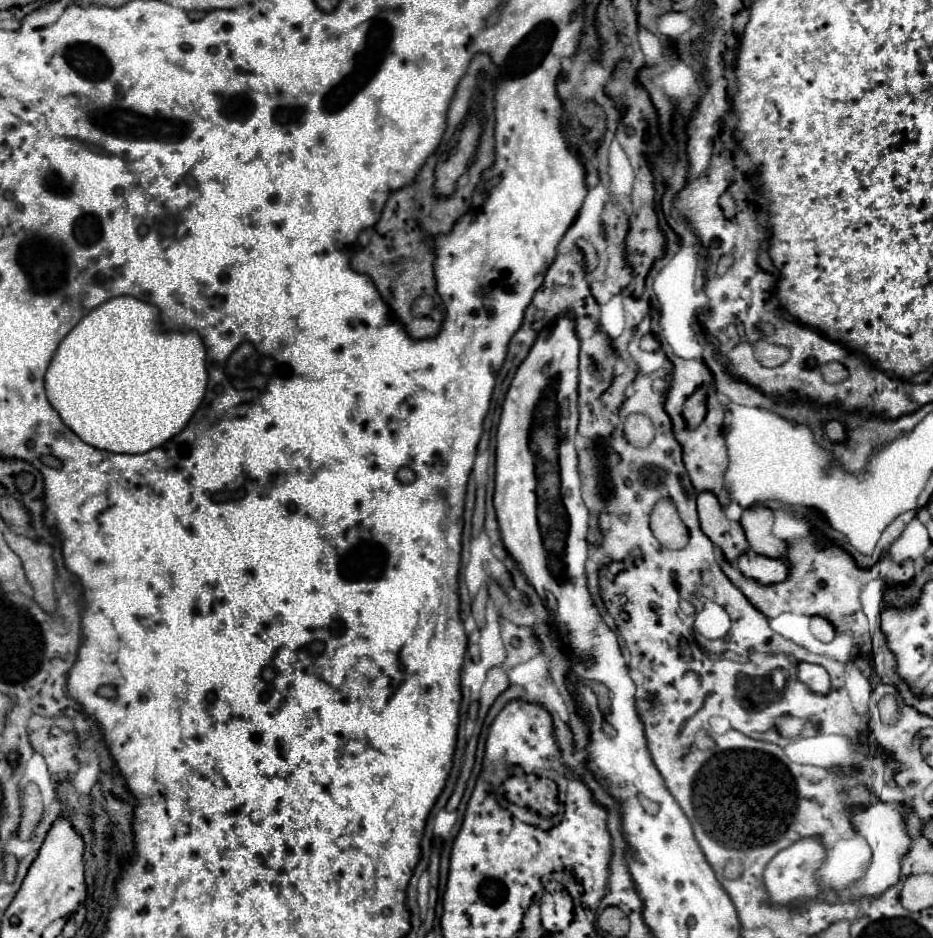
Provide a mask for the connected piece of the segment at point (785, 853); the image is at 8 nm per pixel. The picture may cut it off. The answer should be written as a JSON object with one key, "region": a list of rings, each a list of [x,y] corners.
{"region":[[[809,837],[809,839],[801,839],[797,843],[793,843],[791,847],[779,851],[771,863],[765,869],[765,889],[771,895],[773,903],[779,905],[787,905],[795,899],[809,899],[809,897],[817,897],[821,887],[815,881],[815,871],[817,867],[821,867],[825,859],[825,847],[821,845],[821,841],[817,837]]]}

